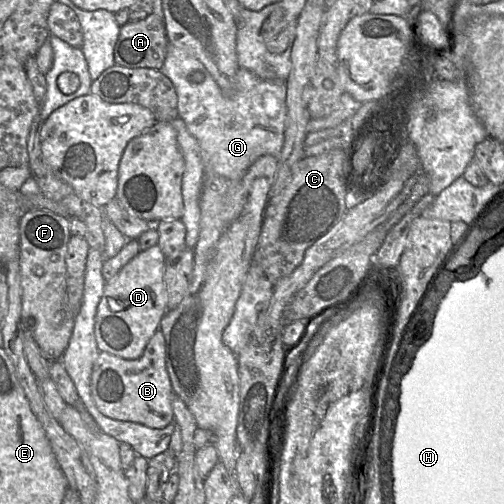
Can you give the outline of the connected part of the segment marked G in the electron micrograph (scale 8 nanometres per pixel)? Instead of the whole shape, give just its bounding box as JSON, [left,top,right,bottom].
[160,43,285,180]

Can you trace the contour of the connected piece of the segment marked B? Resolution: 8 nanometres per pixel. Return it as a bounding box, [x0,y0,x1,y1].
[91,328,174,429]

